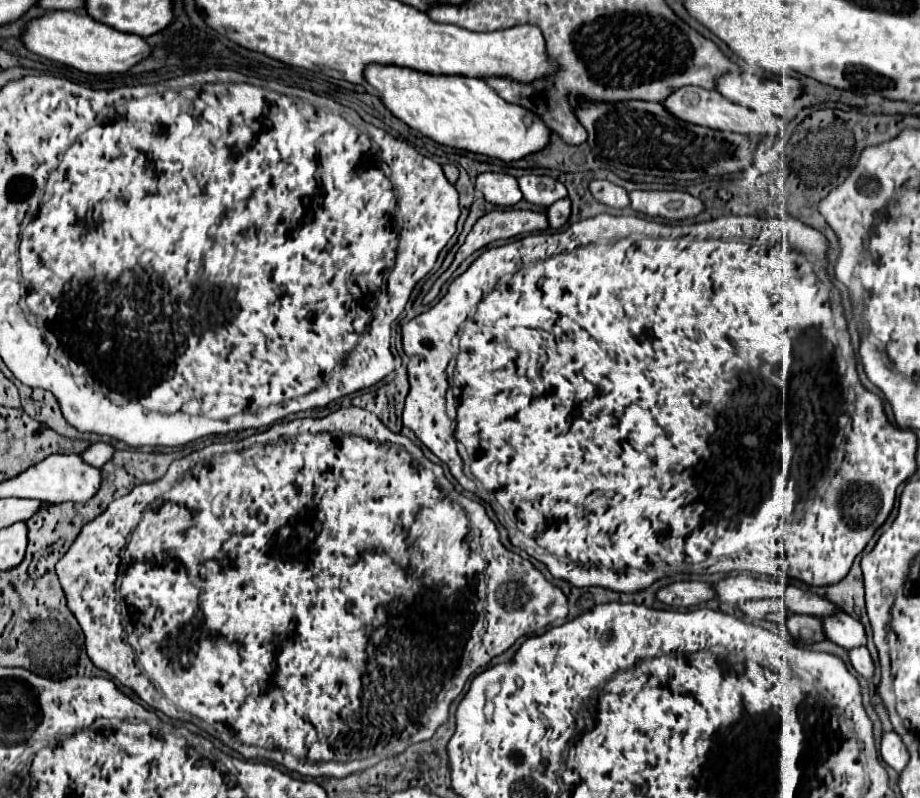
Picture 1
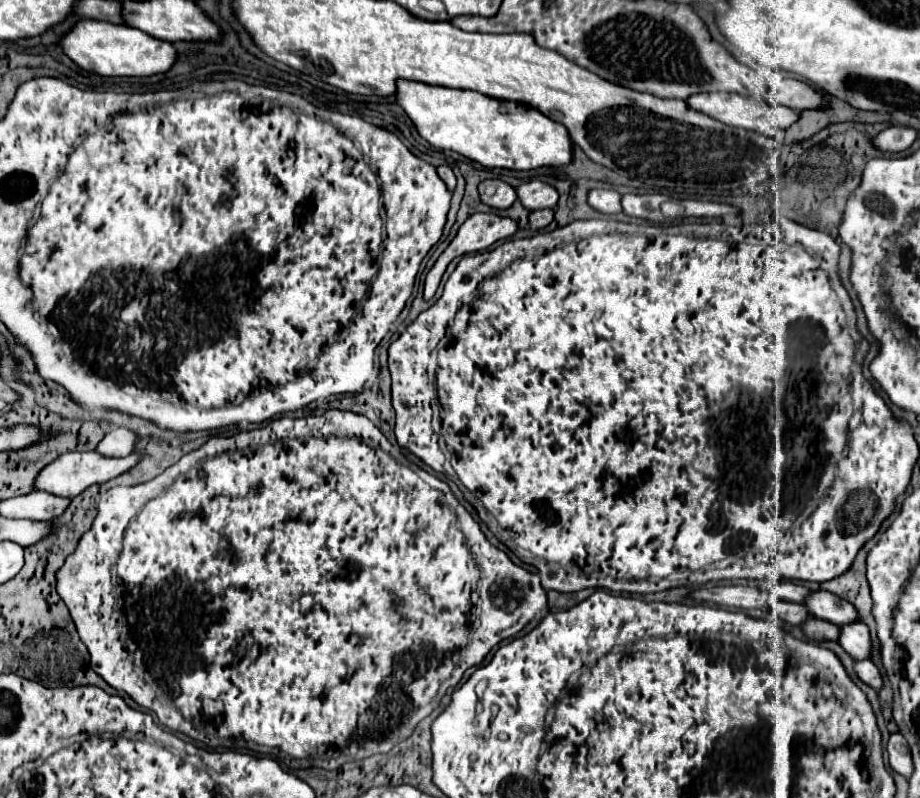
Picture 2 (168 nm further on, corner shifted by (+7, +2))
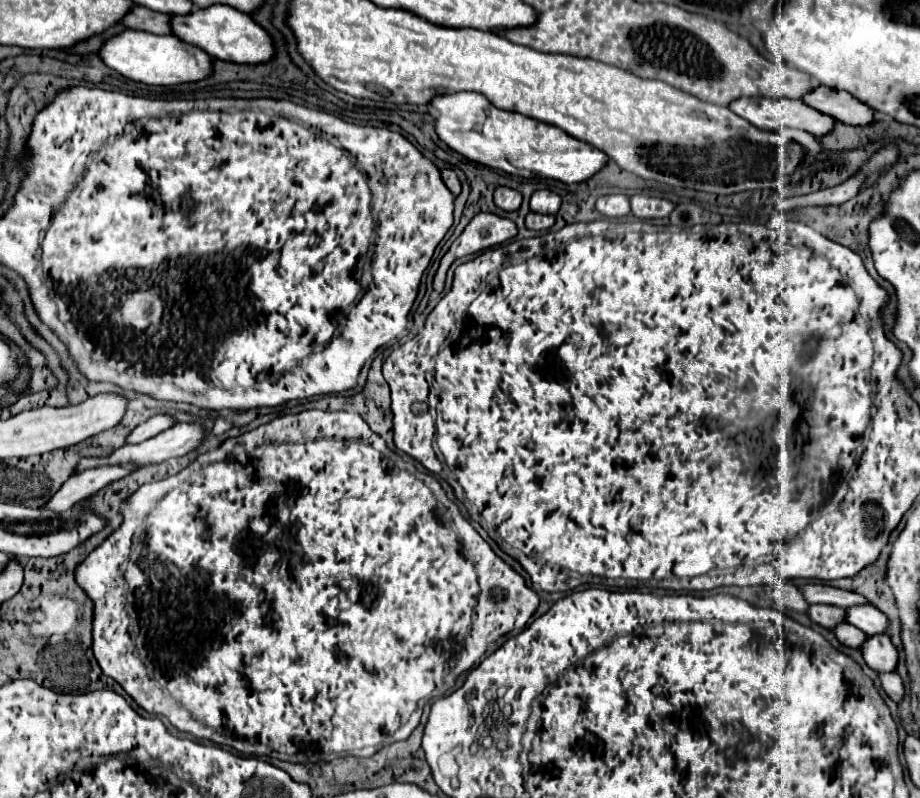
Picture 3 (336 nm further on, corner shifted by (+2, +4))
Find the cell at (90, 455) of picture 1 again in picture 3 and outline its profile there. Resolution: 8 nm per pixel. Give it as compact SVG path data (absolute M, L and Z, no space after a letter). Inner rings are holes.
M160 413L160 415L154 415L150 417L146 423L138 425L134 431L132 431L132 437L128 437L128 443L142 443L146 439L152 439L156 435L160 435L162 431L170 429L172 425L176 425L176 419L166 415L166 413Z

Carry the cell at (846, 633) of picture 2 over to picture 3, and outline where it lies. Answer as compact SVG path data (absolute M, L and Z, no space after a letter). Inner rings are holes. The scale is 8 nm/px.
M874 635L862 647L864 661L878 673L890 673L898 667L898 649L892 645L888 635Z

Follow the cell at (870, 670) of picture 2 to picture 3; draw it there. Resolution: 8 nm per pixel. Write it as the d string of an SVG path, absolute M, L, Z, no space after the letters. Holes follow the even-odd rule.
M880 673L880 681L882 681L882 687L884 687L886 695L894 703L900 703L902 697L904 697L904 683L902 683L900 675L898 673Z

